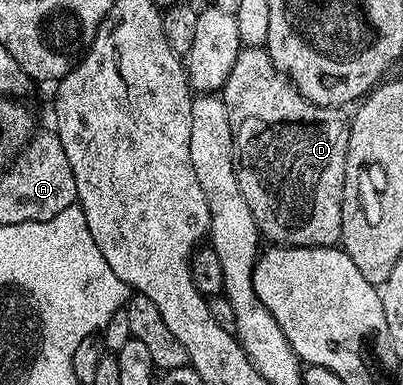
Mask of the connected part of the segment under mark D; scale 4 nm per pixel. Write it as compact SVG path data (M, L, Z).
M258 46L240 49L237 62L233 64L233 68L229 72L229 80L225 80L223 85L221 97L229 112L237 184L241 188L241 196L245 196L245 204L249 204L249 212L253 212L253 220L257 224L260 235L268 243L277 246L335 246L341 239L341 204L343 203L343 185L345 184L348 119L342 118L339 115L342 113L336 107L318 106L305 96L301 96L294 84L273 64L273 60L267 55L266 49Z

